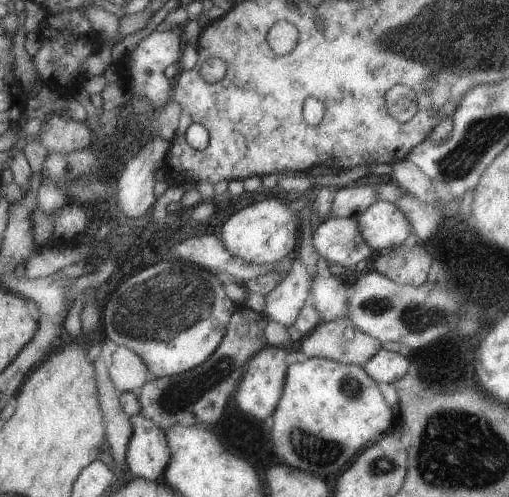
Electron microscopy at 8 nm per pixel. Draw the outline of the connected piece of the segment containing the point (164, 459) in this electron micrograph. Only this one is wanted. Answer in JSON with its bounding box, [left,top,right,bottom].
[127,413,173,481]

